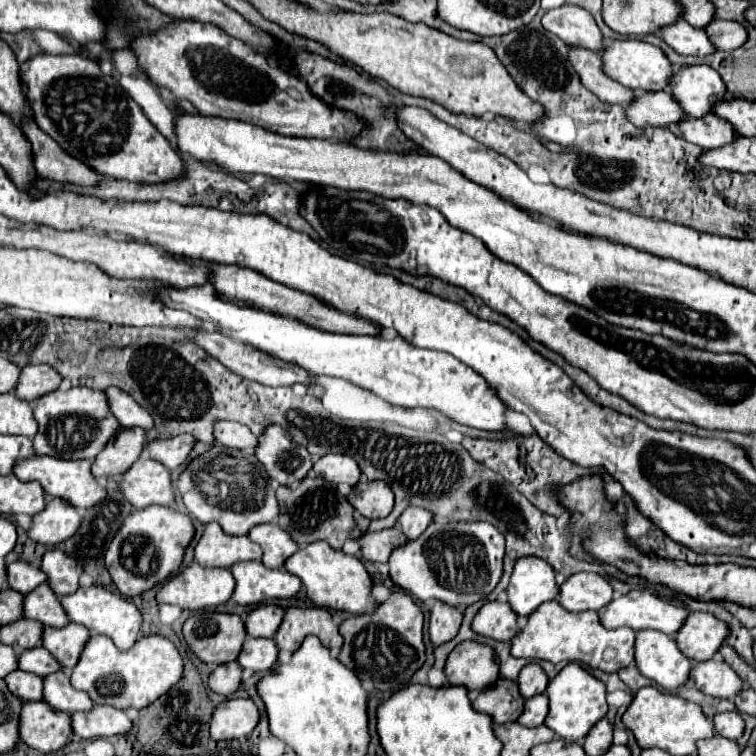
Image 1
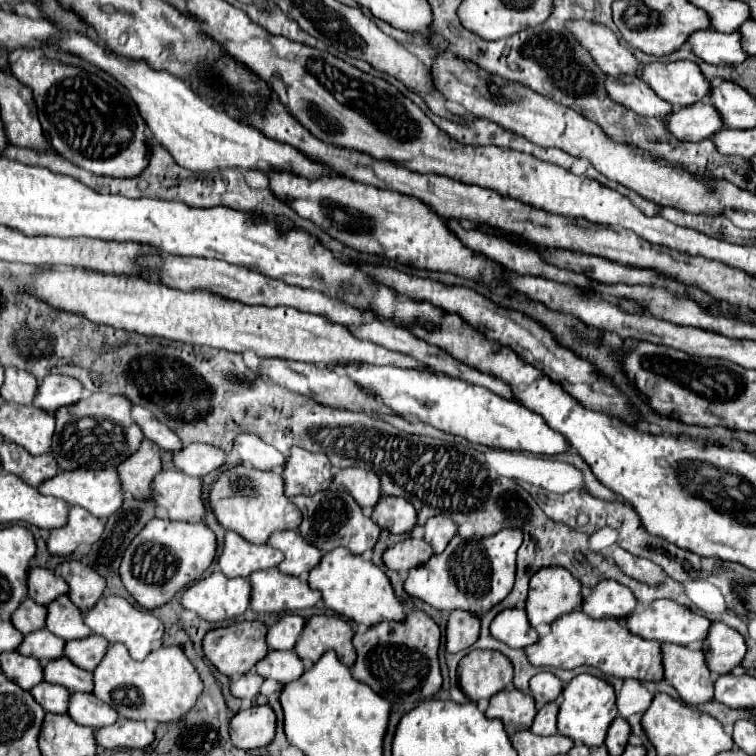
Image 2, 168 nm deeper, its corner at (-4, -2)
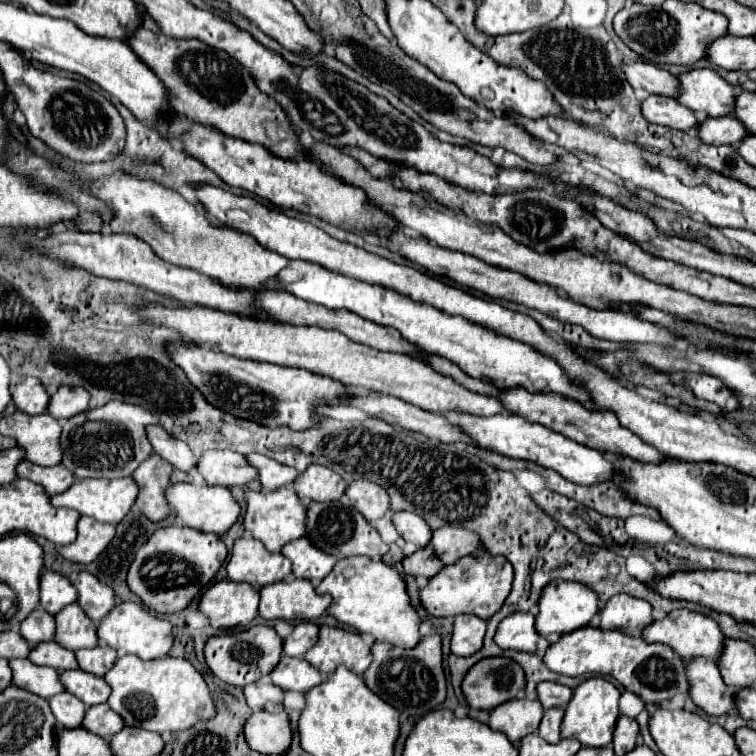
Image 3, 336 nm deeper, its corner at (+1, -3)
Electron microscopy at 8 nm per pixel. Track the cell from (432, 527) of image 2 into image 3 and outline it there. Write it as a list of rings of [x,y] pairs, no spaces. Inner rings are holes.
[[[440,527],[440,529],[432,531],[430,545],[434,547],[438,559],[444,565],[450,565],[456,559],[460,559],[462,555],[474,555],[480,545],[480,537],[468,529]]]

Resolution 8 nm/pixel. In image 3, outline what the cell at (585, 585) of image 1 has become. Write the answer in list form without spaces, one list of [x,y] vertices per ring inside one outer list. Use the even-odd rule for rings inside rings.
[[[628,593],[614,595],[598,611],[602,629],[620,629],[630,635],[638,635],[642,627],[652,623],[652,605],[644,599],[632,597]]]

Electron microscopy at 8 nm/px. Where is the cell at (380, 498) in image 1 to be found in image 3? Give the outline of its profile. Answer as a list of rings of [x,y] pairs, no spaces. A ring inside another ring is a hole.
[[[398,511],[392,515],[392,523],[406,543],[414,543],[416,547],[428,545],[432,531],[424,523],[424,519],[420,519],[420,515],[416,515],[412,511]]]

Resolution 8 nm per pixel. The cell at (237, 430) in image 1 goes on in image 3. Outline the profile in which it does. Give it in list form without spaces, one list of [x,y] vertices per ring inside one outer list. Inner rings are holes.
[[[262,453],[246,455],[246,459],[256,467],[258,479],[260,479],[264,491],[278,489],[278,487],[294,481],[296,475],[298,475],[298,471],[294,471],[294,467],[286,467],[286,465],[274,461],[272,457],[266,457]]]

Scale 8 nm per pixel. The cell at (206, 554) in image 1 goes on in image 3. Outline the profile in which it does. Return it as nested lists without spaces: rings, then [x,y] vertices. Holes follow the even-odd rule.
[[[250,537],[234,541],[232,555],[226,563],[228,579],[244,581],[254,587],[282,581],[290,575],[290,571],[290,561],[282,553],[270,553],[260,541]]]

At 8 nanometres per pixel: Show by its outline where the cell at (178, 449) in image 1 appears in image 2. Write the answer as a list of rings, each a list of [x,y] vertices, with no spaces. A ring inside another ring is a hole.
[[[189,444],[185,446],[185,450],[181,450],[181,454],[173,454],[173,462],[175,466],[189,474],[189,476],[205,476],[211,474],[215,470],[219,470],[221,466],[225,466],[225,454],[223,450],[211,446],[211,444]]]

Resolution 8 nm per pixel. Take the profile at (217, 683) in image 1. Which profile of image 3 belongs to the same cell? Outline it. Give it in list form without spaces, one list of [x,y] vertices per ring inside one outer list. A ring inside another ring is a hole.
[[[264,677],[264,679],[258,679],[256,683],[250,683],[248,687],[244,687],[244,697],[246,697],[246,703],[250,705],[252,711],[260,711],[266,705],[266,701],[280,703],[282,689],[272,685],[270,677]]]

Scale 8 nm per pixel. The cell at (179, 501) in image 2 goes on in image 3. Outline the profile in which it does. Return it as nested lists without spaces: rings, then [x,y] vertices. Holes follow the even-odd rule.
[[[170,483],[166,487],[166,499],[168,507],[176,513],[176,523],[194,527],[198,531],[208,531],[222,535],[228,531],[238,515],[240,515],[240,505],[234,501],[232,493],[226,487],[210,487],[210,485],[196,485],[196,483]]]

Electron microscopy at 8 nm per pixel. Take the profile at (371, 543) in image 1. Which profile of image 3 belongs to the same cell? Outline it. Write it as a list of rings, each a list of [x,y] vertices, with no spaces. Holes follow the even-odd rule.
[[[428,545],[428,547],[422,547],[416,553],[404,557],[402,559],[402,567],[412,577],[418,577],[418,575],[422,575],[422,577],[434,577],[444,567],[444,563],[440,563],[440,559],[436,557],[436,553]]]

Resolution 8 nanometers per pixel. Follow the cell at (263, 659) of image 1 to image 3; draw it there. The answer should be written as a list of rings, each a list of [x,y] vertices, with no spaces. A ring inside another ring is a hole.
[[[282,655],[280,663],[270,671],[270,679],[280,689],[292,689],[300,693],[322,683],[320,671],[316,671],[308,661],[304,661],[302,657],[296,659],[286,655]]]

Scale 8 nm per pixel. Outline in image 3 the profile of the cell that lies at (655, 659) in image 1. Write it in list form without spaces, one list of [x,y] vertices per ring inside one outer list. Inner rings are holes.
[[[692,659],[692,663],[684,663],[684,673],[688,675],[690,683],[690,699],[708,715],[724,715],[734,709],[734,693],[726,687],[720,677],[716,661],[710,659]]]

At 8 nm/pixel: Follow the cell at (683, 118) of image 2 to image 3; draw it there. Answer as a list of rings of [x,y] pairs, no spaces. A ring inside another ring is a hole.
[[[730,115],[724,117],[708,117],[700,121],[700,127],[696,127],[700,141],[708,145],[738,145],[748,133],[744,125]]]

